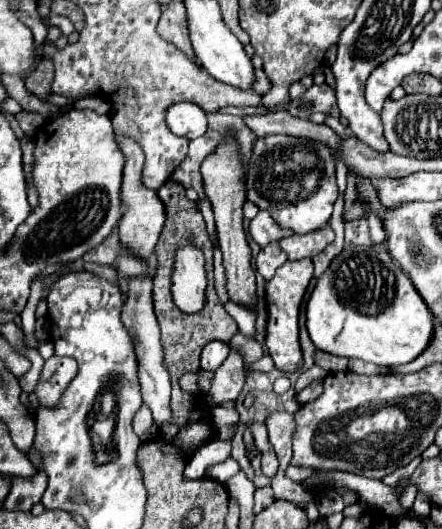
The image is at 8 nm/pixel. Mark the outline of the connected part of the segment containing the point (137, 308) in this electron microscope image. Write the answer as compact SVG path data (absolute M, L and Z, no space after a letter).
M131 278L129 280L129 296L123 306L121 320L125 328L129 330L131 338L135 340L135 354L139 360L139 382L141 382L141 394L143 402L151 408L153 418L157 424L165 424L171 418L169 408L169 396L171 396L171 384L169 384L169 372L163 366L163 354L159 344L159 324L153 314L153 278Z

